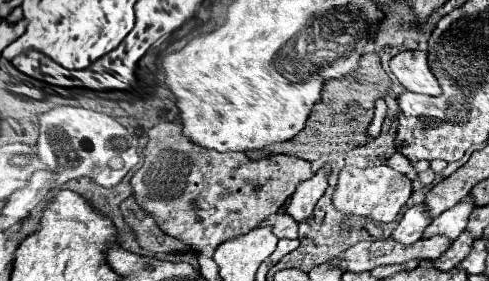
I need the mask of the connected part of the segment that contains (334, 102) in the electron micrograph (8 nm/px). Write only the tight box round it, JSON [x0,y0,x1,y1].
[247,54,391,162]

